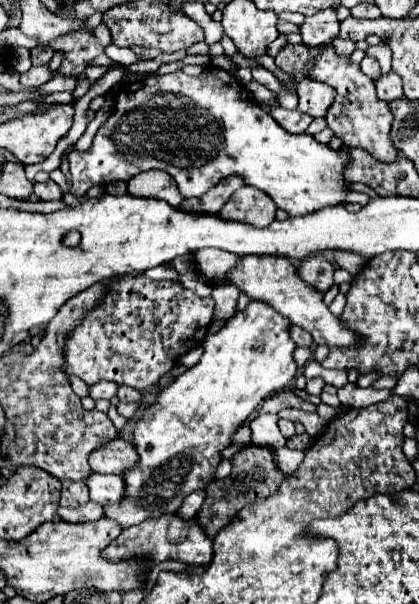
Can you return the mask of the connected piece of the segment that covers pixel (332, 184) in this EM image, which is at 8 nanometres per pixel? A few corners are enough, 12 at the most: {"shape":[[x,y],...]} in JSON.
{"shape":[[209,66],[123,84],[71,192],[153,168],[227,176],[305,216],[349,156],[283,130]]}

